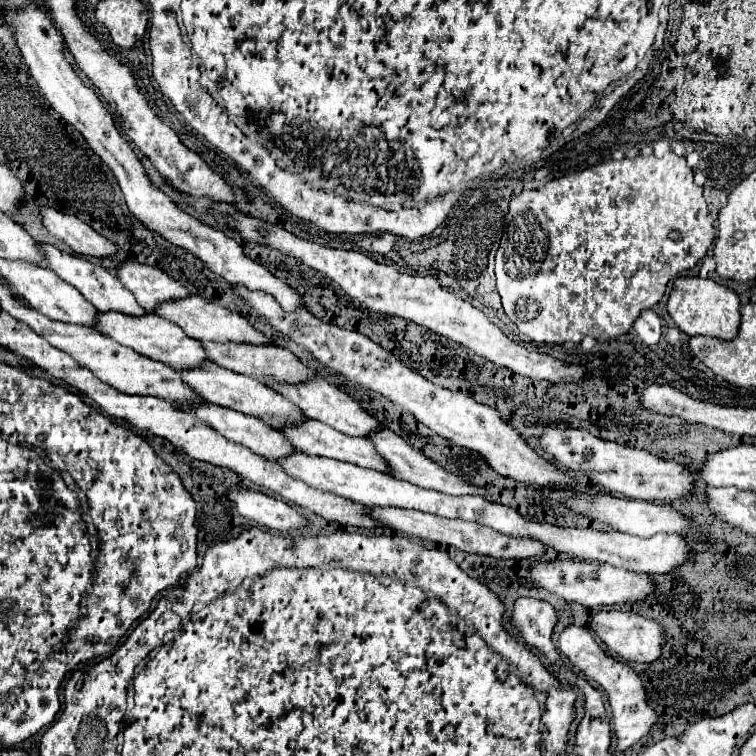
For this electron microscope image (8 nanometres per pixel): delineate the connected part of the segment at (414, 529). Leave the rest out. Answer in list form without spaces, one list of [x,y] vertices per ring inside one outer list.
[[[368,506],[366,510],[368,510],[368,514],[372,514],[374,518],[380,518],[380,522],[384,522],[388,528],[392,528],[396,532],[406,532],[406,534],[418,536],[422,540],[454,546],[454,548],[464,550],[464,552],[476,552],[476,554],[496,556],[496,558],[532,558],[532,560],[540,558],[546,552],[544,544],[540,544],[538,540],[504,536],[504,534],[500,534],[500,532],[496,532],[488,526],[480,526],[476,522],[448,520],[448,518],[440,518],[440,516],[434,516],[434,514],[424,514],[424,512],[416,512],[416,510],[404,510],[404,508],[392,508],[392,506]]]

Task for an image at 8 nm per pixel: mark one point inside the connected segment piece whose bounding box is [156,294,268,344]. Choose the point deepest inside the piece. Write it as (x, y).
(200, 319)

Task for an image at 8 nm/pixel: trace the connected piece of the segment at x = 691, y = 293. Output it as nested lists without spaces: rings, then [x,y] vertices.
[[[680,276],[674,280],[672,292],[668,296],[668,314],[676,326],[688,334],[708,334],[722,340],[732,340],[738,334],[740,326],[740,298],[732,288],[726,288],[710,278],[700,276]]]

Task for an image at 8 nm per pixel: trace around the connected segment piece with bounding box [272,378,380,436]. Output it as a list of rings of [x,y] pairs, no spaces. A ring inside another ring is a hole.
[[[312,378],[308,382],[296,382],[296,386],[284,386],[284,382],[280,382],[280,386],[272,386],[274,390],[280,390],[280,394],[284,394],[290,402],[296,402],[296,406],[300,406],[300,410],[304,410],[304,414],[308,414],[308,418],[320,420],[348,436],[366,436],[372,430],[378,430],[380,424],[376,422],[376,418],[372,418],[360,404],[356,404],[346,392],[342,392],[340,388],[336,388],[334,384],[326,382],[324,378]]]

